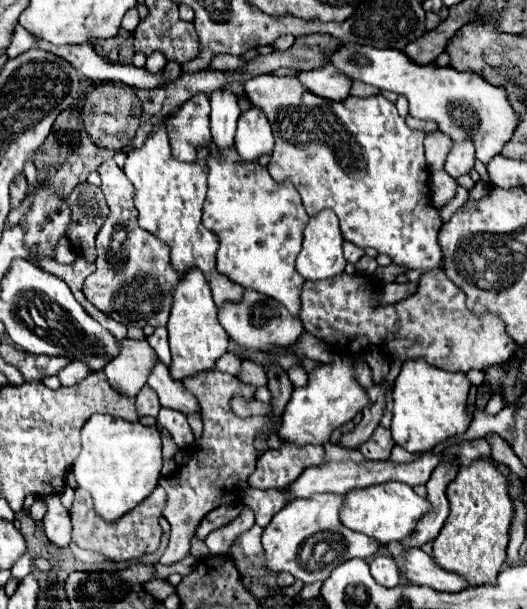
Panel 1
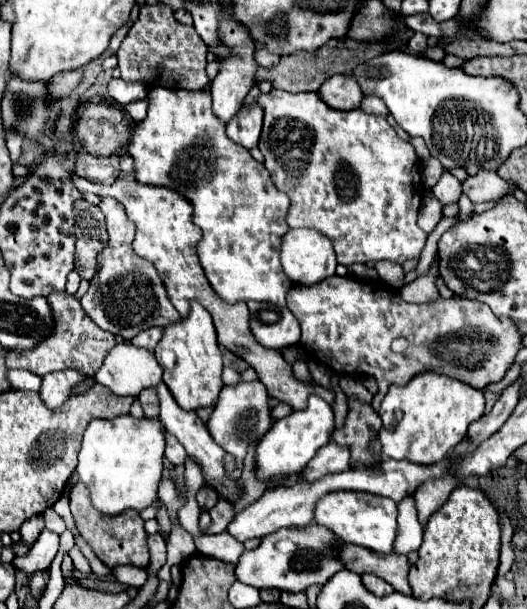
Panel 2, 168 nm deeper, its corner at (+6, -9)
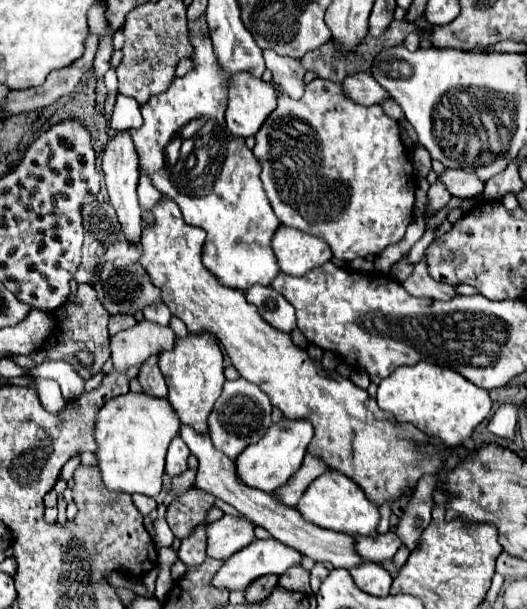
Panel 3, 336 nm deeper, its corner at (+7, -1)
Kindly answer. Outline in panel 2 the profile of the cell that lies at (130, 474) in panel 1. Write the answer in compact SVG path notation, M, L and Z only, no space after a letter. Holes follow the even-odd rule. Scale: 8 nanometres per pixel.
M120 415L114 419L94 419L90 421L82 449L78 455L78 479L88 485L92 505L104 515L120 515L126 509L142 511L158 503L158 485L162 479L162 463L164 463L164 427L160 419L134 419L132 415Z

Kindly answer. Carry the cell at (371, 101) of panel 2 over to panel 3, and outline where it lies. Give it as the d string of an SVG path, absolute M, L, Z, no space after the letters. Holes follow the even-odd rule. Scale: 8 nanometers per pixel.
M385 99L383 103L379 103L381 105L381 109L391 117L391 119L403 119L403 115L401 115L401 107L393 101L393 99Z

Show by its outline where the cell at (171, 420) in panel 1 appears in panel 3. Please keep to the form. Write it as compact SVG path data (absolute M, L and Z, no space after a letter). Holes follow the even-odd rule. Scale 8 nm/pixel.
M177 435L173 437L173 441L169 443L169 451L167 451L167 463L165 463L165 473L169 477L175 477L179 473L183 473L187 469L187 457L189 457L189 447L183 443L183 439Z

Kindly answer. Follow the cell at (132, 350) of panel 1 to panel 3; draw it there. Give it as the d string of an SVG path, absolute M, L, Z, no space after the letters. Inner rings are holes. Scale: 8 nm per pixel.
M141 321L131 329L125 329L111 337L111 363L117 373L125 373L131 367L141 367L149 357L161 349L169 349L175 343L171 327Z

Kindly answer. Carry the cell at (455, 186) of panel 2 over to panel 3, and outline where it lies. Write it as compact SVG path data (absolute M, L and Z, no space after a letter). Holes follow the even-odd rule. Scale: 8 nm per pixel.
M441 181L433 183L427 195L429 195L429 209L431 209L431 211L437 211L437 209L445 207L445 205L451 201L451 193L447 191L445 183L441 183Z

